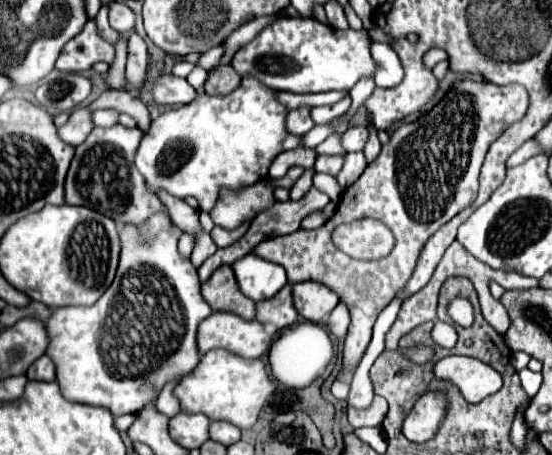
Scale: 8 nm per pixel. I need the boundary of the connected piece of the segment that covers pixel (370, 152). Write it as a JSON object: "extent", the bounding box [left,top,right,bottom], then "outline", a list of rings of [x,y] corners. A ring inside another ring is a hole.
{"extent":[364,126,380,162],"outline":[[[370,126],[370,138],[368,138],[368,144],[366,144],[366,148],[364,148],[364,156],[366,156],[366,160],[368,162],[372,162],[372,160],[376,160],[378,158],[378,154],[380,154],[380,140],[378,140],[378,136],[376,136],[376,130],[374,130],[374,126]]]}

